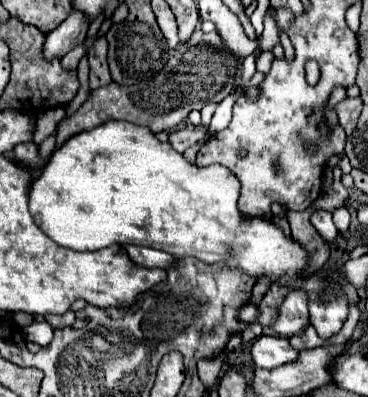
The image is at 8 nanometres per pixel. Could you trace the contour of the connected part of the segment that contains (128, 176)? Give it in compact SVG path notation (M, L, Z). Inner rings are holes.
M104 122L88 132L72 136L62 148L52 152L50 164L46 164L40 178L36 178L32 184L30 214L38 228L56 244L76 252L94 252L112 244L148 246L168 252L174 258L190 256L204 264L222 262L228 268L240 270L242 274L254 278L256 282L266 278L270 284L286 286L288 290L304 290L308 296L310 326L316 328L322 340L338 334L348 318L348 300L345 296L335 300L324 298L324 302L320 299L324 286L333 281L332 274L315 271L302 276L310 262L306 250L286 236L272 220L246 218L240 214L238 198L240 182L228 168L218 164L198 168L190 164L168 142L160 142L146 126L130 122Z

